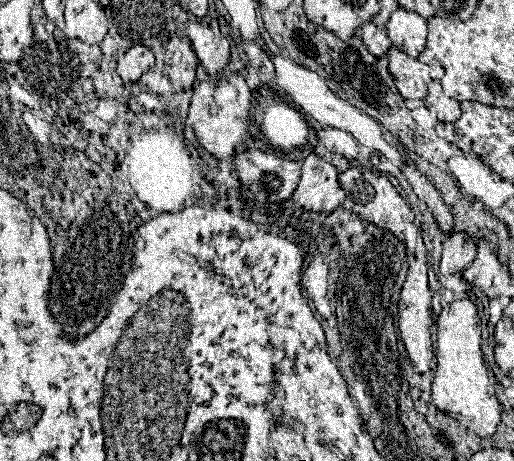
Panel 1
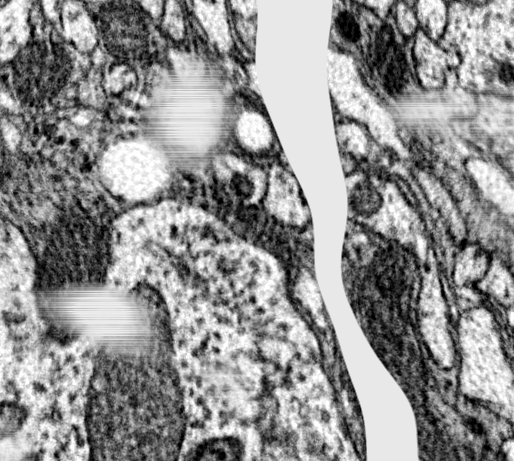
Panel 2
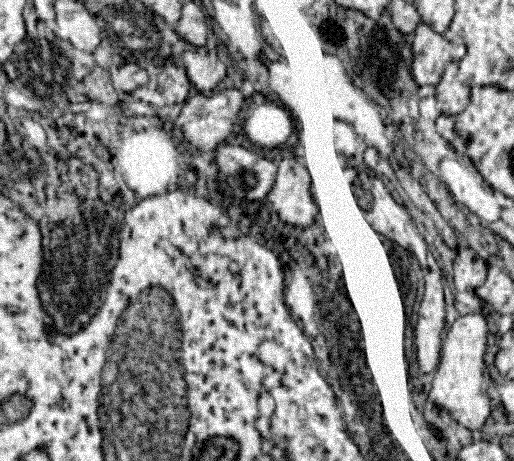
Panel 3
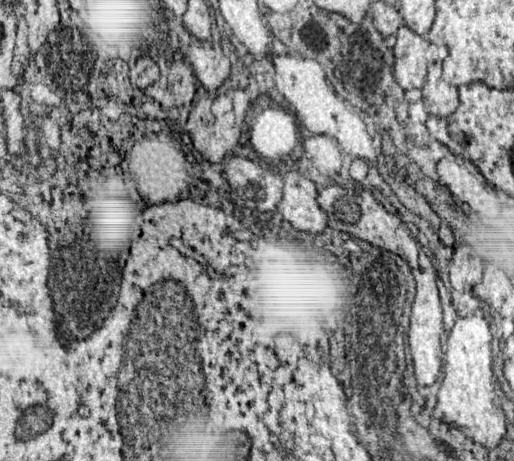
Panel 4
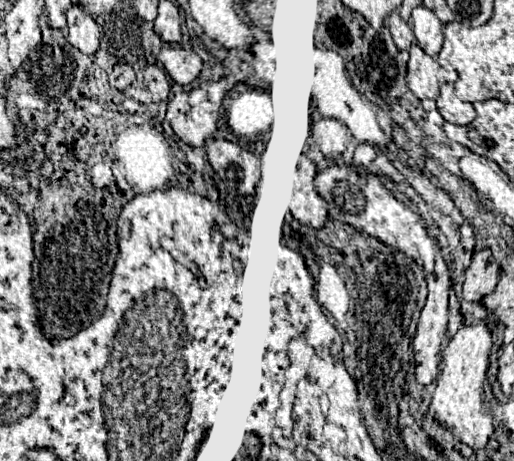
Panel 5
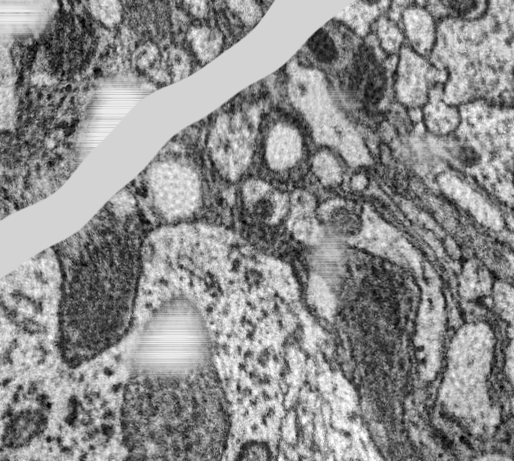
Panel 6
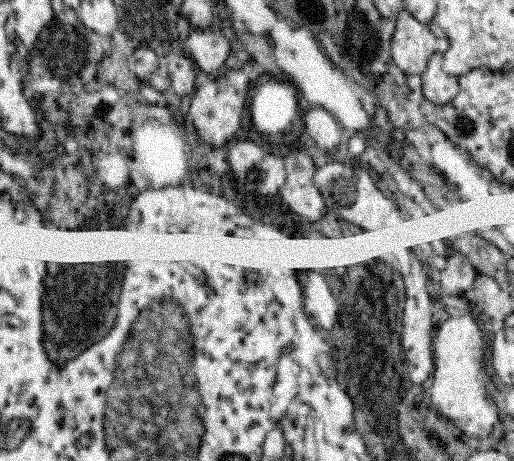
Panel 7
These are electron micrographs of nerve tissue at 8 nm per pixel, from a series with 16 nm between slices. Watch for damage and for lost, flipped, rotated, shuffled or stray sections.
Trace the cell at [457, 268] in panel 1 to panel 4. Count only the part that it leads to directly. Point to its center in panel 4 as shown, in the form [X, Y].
[467, 267]

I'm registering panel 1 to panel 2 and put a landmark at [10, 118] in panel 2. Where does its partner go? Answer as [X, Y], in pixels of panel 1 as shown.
[33, 112]

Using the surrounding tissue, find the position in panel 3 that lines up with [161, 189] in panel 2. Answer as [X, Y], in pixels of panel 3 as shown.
[169, 181]

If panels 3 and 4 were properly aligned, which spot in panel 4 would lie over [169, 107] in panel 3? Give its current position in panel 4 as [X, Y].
[178, 109]

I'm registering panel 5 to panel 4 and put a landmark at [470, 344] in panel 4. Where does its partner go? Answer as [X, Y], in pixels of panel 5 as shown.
[469, 351]

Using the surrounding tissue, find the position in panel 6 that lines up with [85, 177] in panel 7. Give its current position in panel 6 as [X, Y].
[59, 174]

